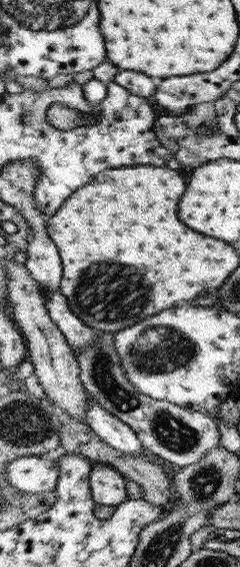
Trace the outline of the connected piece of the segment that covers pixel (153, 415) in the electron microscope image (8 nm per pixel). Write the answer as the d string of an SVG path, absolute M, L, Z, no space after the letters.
M101 331L101 337L97 343L86 347L80 354L75 352L82 367L81 379L87 391L89 394L93 394L95 400L110 409L110 412L126 421L126 424L129 424L139 435L143 446L149 451L153 451L154 455L182 468L198 464L204 456L208 456L208 452L212 452L214 448L218 448L221 444L221 434L218 431L218 421L215 416L212 416L209 412L192 410L170 401L158 400L143 393L130 380L129 372L126 370L125 364L122 364L116 335L113 332Z

